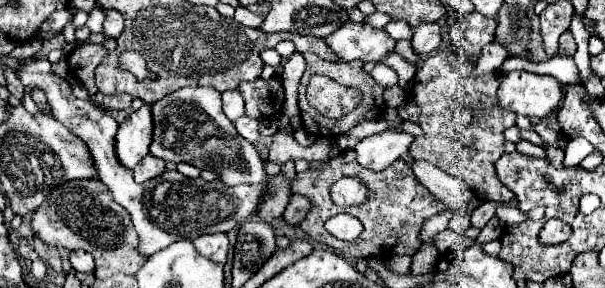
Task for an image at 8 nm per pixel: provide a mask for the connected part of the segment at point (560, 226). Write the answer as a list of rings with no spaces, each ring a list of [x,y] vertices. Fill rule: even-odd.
[[[551,219],[539,231],[539,243],[543,245],[559,245],[571,237],[571,227],[561,219]]]

